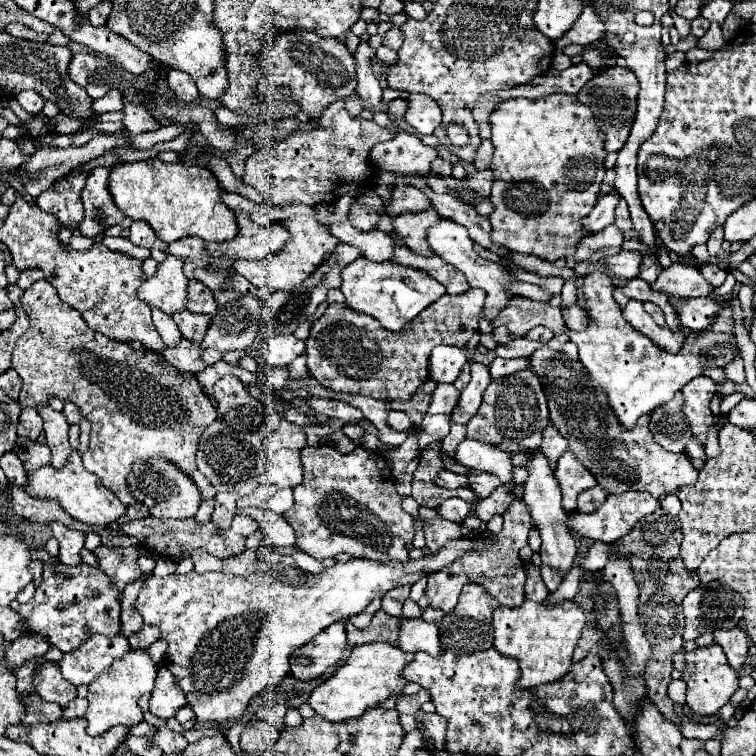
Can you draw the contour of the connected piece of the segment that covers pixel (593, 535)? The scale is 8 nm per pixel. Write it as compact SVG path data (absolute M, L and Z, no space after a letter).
M624 492L620 496L610 494L606 498L606 502L596 512L592 512L592 514L578 514L576 512L576 514L570 516L568 524L570 524L572 532L578 532L578 534L582 534L590 540L600 540L600 542L612 544L612 542L620 540L622 536L626 536L638 520L652 514L656 510L656 506L658 506L658 500L650 494L644 494L644 492Z

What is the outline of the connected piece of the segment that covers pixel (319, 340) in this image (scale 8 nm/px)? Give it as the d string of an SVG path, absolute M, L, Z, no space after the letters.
M470 288L464 294L446 294L432 308L426 308L408 328L400 332L390 332L384 326L380 326L378 320L370 318L368 314L356 312L348 308L348 304L330 304L326 312L314 320L310 328L310 336L306 340L306 360L308 360L308 370L310 374L326 388L334 388L338 392L348 392L348 394L362 394L362 396L372 396L376 400L410 400L418 386L428 380L428 358L434 346L440 344L454 344L454 346L464 346L474 332L478 330L480 322L480 310L484 304L484 292L478 288Z

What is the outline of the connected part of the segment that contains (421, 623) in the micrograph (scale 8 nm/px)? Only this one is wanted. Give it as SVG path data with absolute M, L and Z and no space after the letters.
M402 618L398 632L398 648L404 652L428 652L430 656L440 656L440 640L438 626L434 622L426 622L422 618Z

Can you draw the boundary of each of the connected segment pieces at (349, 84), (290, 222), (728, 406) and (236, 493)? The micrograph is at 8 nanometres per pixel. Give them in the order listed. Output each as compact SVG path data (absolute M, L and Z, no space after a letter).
M296 28L288 34L278 36L276 40L272 40L272 44L266 46L260 60L266 66L266 76L256 86L256 94L262 96L262 90L266 90L268 86L290 88L290 98L296 100L310 118L320 116L328 104L344 100L356 88L354 56L336 38L320 38L312 30Z
M288 205L281 210L284 211L280 219L280 224L284 224L288 228L288 232L292 234L292 240L274 256L268 256L264 260L256 260L256 262L248 262L248 260L238 260L234 264L236 272L242 274L252 286L262 288L262 286L270 286L274 290L286 290L292 292L296 286L300 286L308 276L312 276L312 272L316 268L320 268L320 264L332 254L332 250L336 250L336 246L340 244L340 240L336 240L328 228L324 224L320 224L314 216L308 212L308 205Z
M735 392L728 397L725 397L720 403L720 416L717 426L720 427L727 422L726 417L728 416L730 410L744 398L743 394L740 392Z
M226 374L216 382L216 402L218 402L218 418L210 428L202 434L196 464L198 470L212 482L216 488L216 506L212 512L212 524L218 530L230 528L232 518L236 516L236 500L240 496L252 494L258 486L260 472L264 472L266 456L262 452L262 440L274 432L280 424L280 416L268 404L260 404L254 396L248 396L248 388L240 378Z

